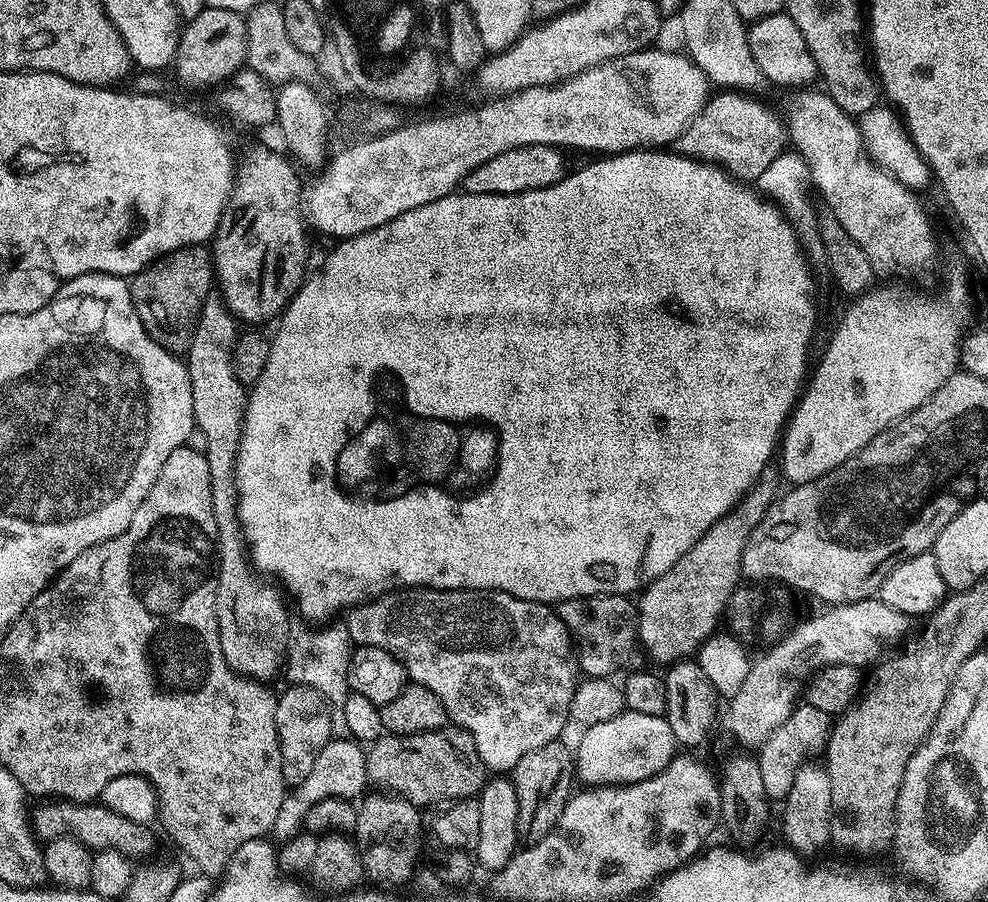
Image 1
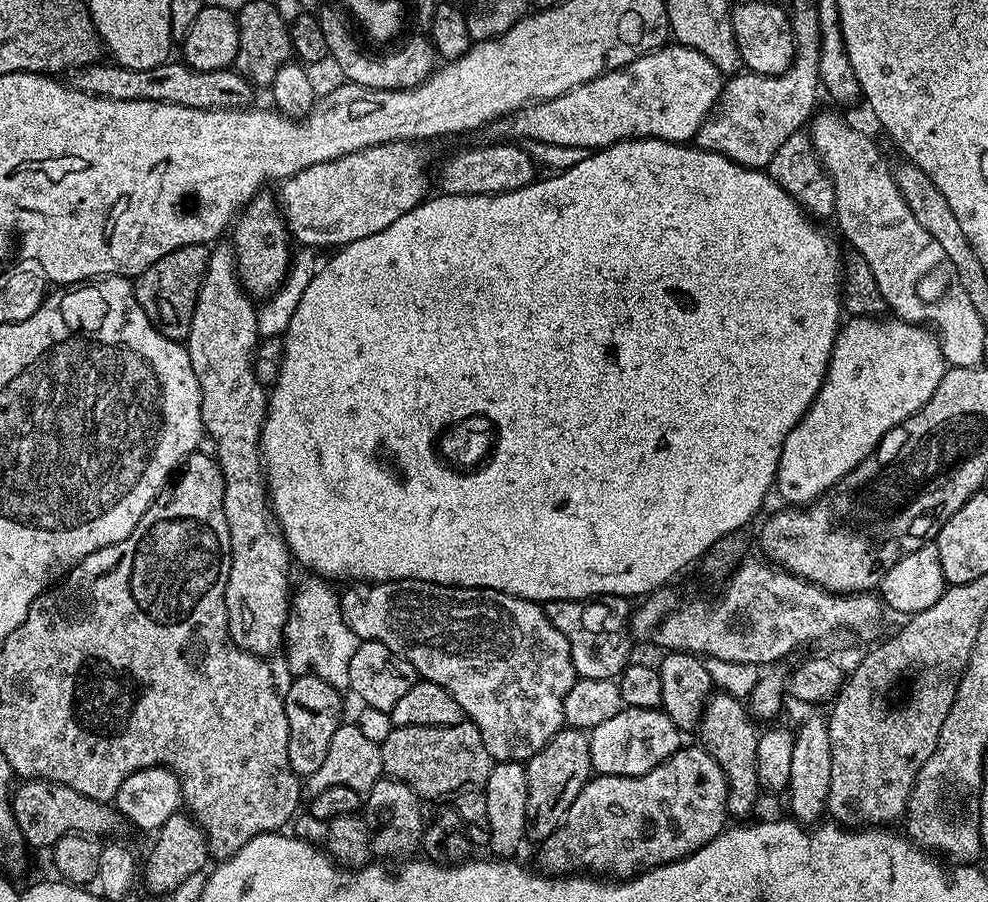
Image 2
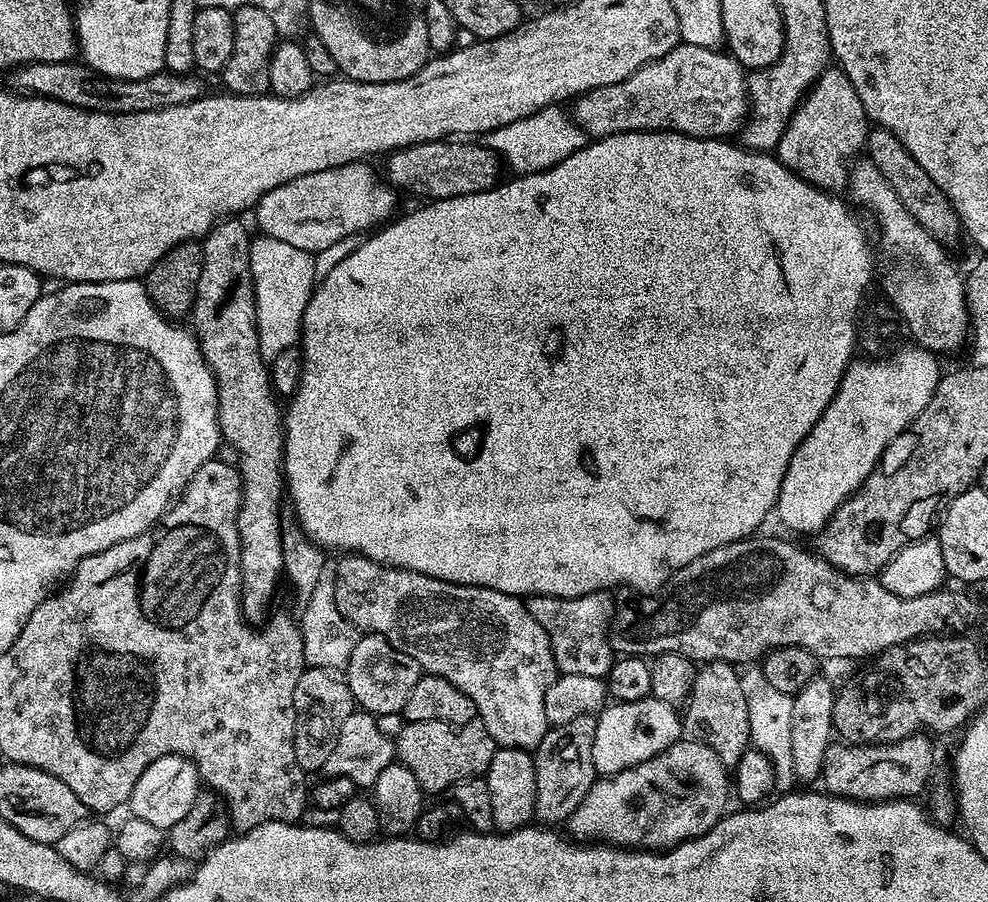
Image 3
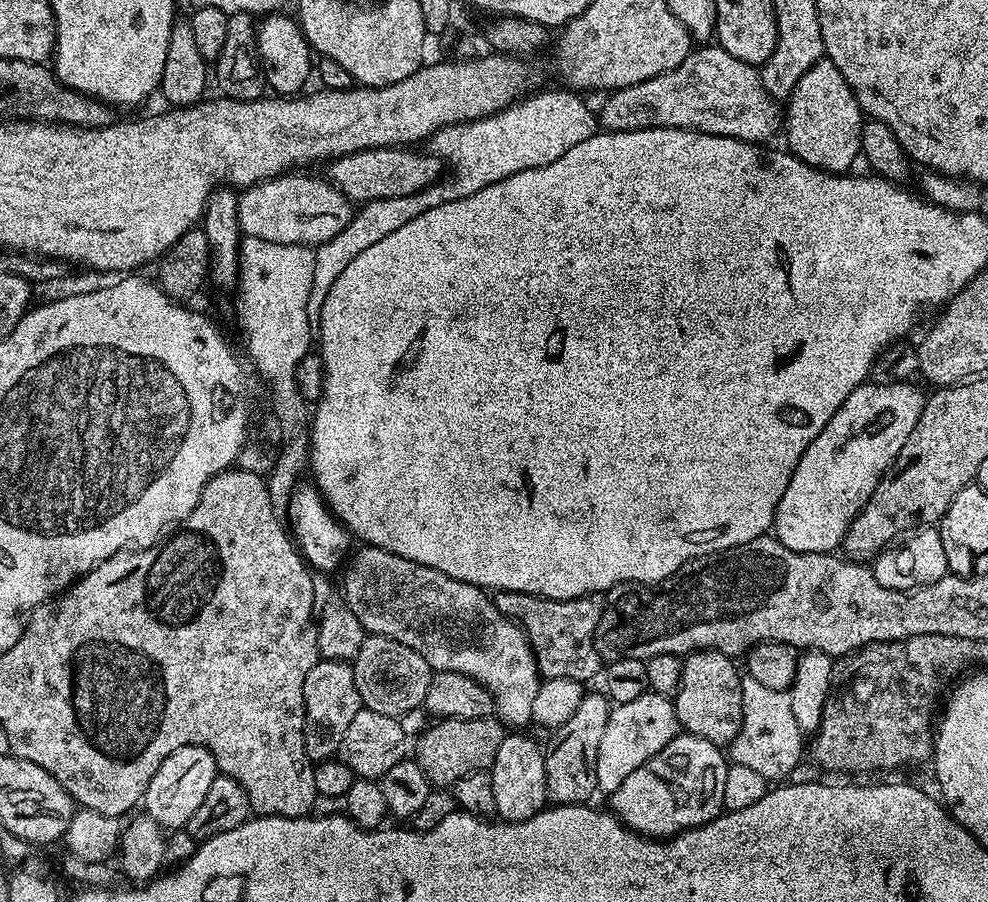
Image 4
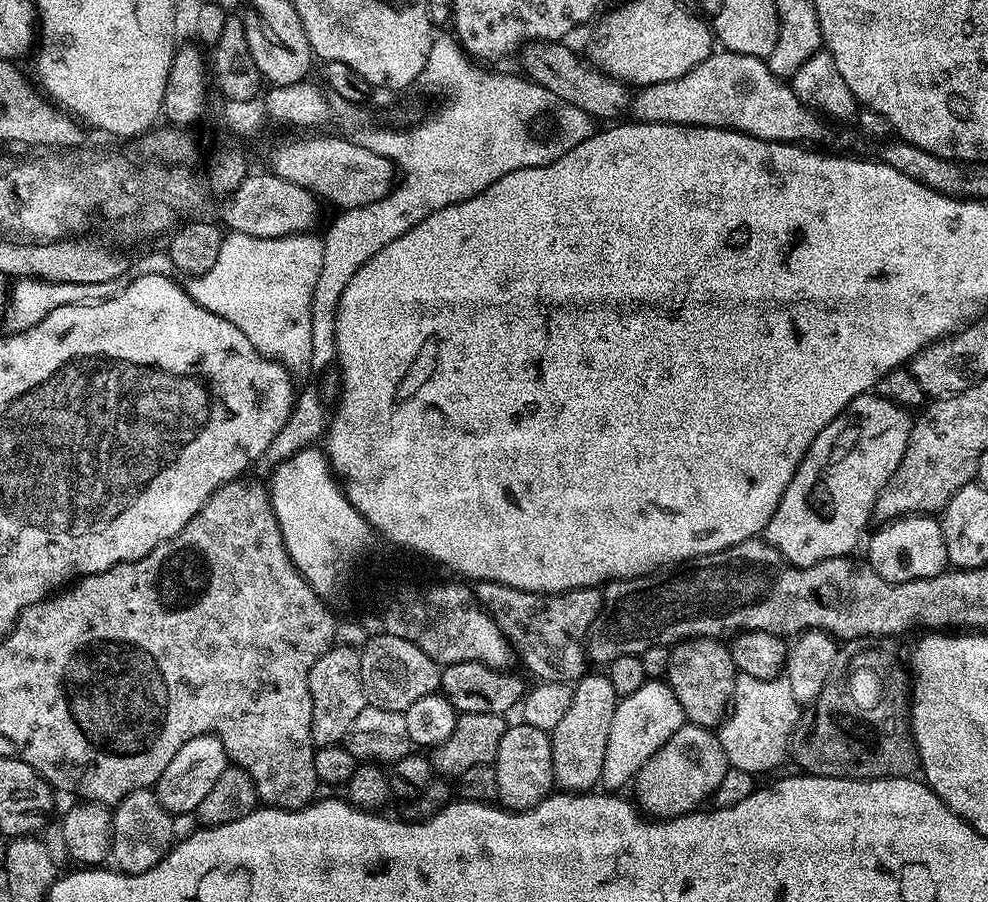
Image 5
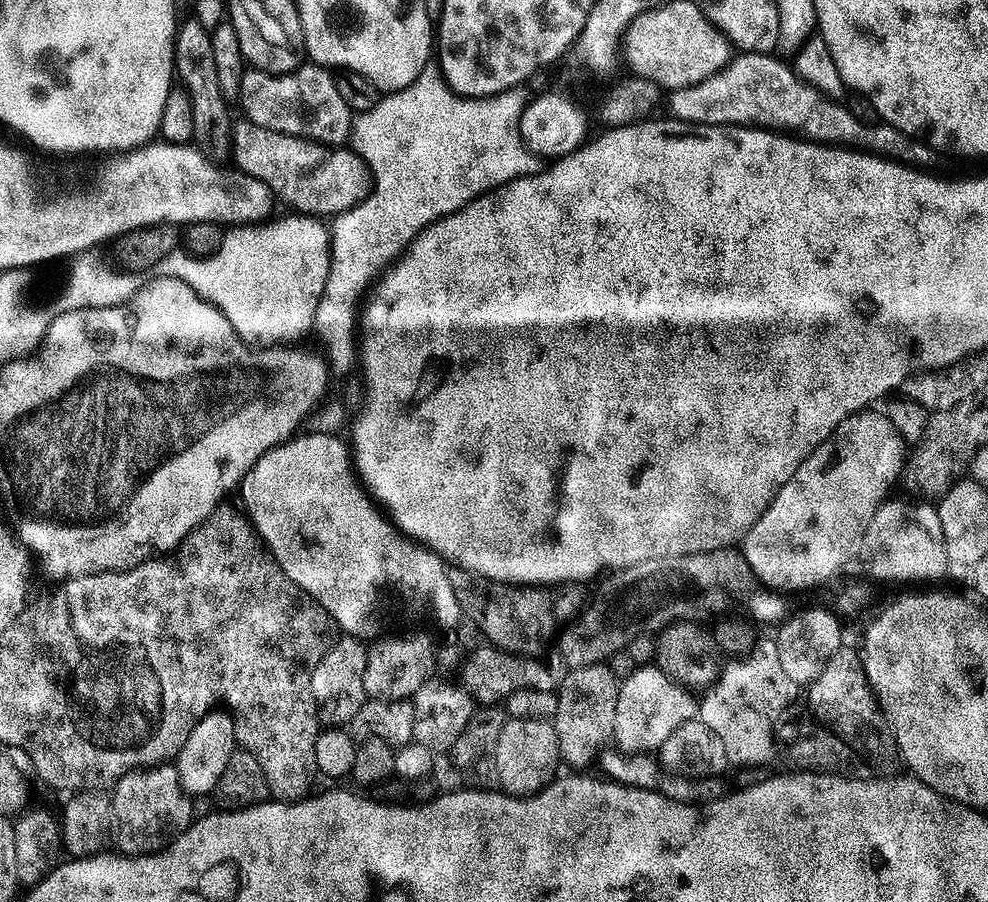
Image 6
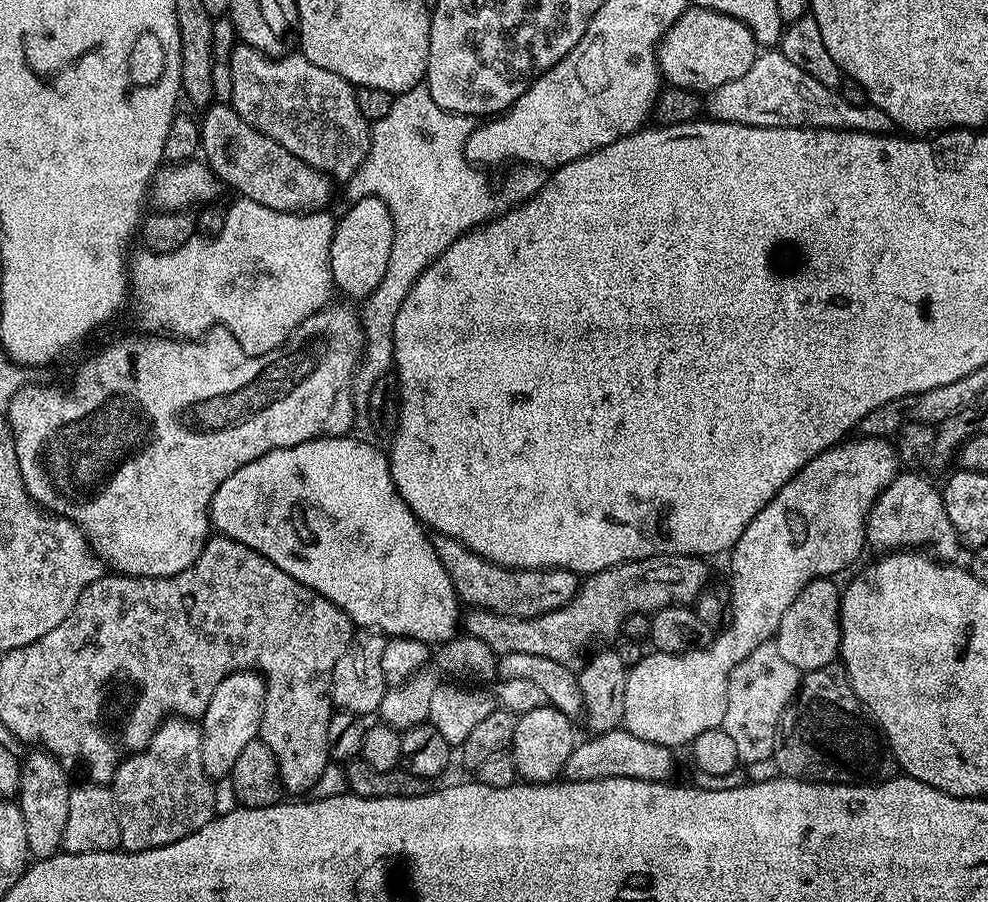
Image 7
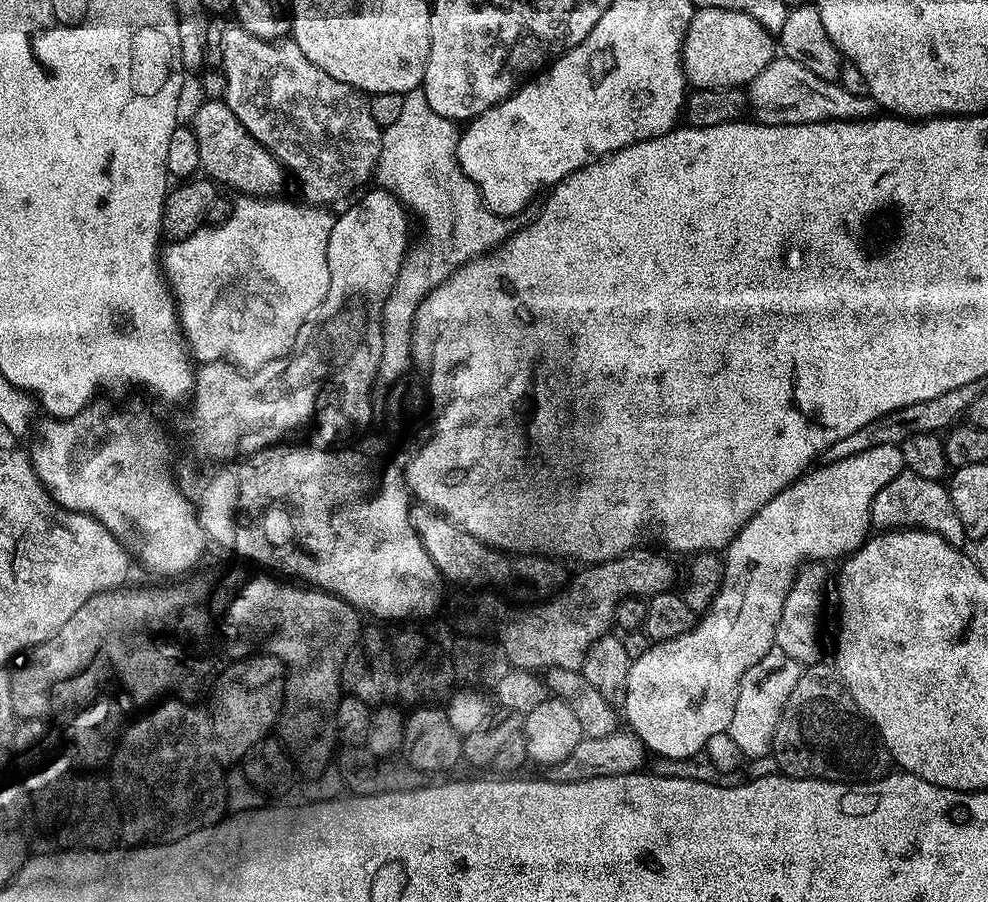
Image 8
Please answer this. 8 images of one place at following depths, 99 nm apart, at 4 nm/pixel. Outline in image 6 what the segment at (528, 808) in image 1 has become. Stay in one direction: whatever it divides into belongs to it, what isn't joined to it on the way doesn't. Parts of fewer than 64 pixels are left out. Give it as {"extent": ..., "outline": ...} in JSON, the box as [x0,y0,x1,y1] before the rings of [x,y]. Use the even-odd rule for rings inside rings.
{"extent":[554,663,620,770],"outline":[[[607,663],[602,664],[591,664],[590,666],[582,666],[581,668],[568,668],[565,671],[565,676],[563,680],[559,681],[558,684],[558,710],[556,711],[554,717],[554,723],[556,726],[556,733],[558,734],[558,744],[560,746],[560,759],[565,765],[569,764],[569,769],[572,770],[584,770],[588,763],[595,761],[599,757],[600,753],[604,751],[605,748],[609,747],[610,741],[614,737],[614,718],[616,717],[618,711],[618,690],[620,689],[620,680],[612,672],[611,667]]]}

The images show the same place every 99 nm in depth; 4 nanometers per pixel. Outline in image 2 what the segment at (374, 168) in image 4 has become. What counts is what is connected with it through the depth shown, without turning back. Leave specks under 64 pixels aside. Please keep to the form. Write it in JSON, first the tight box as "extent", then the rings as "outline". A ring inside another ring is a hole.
{"extent":[440,142,534,196],"outline":[[[504,142],[508,144],[484,144],[481,148],[468,148],[465,152],[456,152],[440,168],[441,193],[449,196],[499,196],[502,192],[513,192],[522,186],[531,184],[534,179],[534,161],[531,151],[527,147],[519,148],[519,143]]]}

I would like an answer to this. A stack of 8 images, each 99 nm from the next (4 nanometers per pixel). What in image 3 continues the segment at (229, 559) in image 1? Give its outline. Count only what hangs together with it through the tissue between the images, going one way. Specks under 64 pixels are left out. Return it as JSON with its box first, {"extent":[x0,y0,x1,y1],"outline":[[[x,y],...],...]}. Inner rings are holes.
{"extent":[190,218,286,617],"outline":[[[224,218],[221,219],[215,226],[208,231],[207,236],[203,237],[202,247],[204,249],[204,257],[202,258],[202,278],[198,278],[198,290],[196,291],[196,300],[192,304],[190,313],[191,327],[194,329],[196,341],[200,344],[200,349],[204,355],[204,361],[210,366],[210,370],[216,379],[216,389],[218,390],[218,422],[220,423],[220,434],[225,445],[228,444],[236,451],[236,456],[240,459],[238,463],[238,471],[240,473],[240,509],[236,515],[238,522],[238,534],[240,535],[240,610],[245,617],[252,616],[263,617],[264,604],[268,604],[272,600],[272,594],[276,590],[276,583],[281,582],[283,566],[283,548],[282,538],[280,537],[280,521],[282,512],[280,512],[280,503],[285,503],[286,500],[286,481],[284,478],[284,470],[282,467],[282,457],[284,454],[284,430],[282,427],[282,408],[278,403],[278,397],[272,391],[272,382],[270,379],[270,368],[263,356],[260,354],[260,339],[256,333],[256,289],[252,286],[252,271],[250,270],[250,250],[252,249],[252,240],[248,232],[244,229],[244,224],[240,218]]]}

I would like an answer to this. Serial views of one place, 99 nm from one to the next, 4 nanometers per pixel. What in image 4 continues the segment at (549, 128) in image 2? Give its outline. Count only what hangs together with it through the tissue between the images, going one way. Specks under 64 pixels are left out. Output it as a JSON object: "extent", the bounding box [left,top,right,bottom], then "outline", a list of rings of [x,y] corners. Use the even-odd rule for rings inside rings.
{"extent":[598,46,782,142],"outline":[[[713,46],[697,47],[677,68],[646,78],[634,86],[617,88],[601,108],[598,108],[598,124],[610,132],[629,132],[643,128],[685,128],[691,132],[705,132],[715,136],[729,136],[735,140],[768,142],[782,128],[782,112],[777,101],[764,89],[760,73],[755,67],[730,54],[724,48]]]}

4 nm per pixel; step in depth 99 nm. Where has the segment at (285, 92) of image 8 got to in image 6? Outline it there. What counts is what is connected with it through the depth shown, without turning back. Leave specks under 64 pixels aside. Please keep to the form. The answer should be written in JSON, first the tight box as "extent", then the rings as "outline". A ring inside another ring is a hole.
{"extent":[238,62,354,146],"outline":[[[311,62],[277,76],[249,67],[242,78],[238,107],[244,111],[241,113],[246,119],[258,126],[266,126],[266,130],[321,146],[347,145],[352,134],[354,113],[350,106],[346,106],[342,94],[338,94],[336,76],[329,69]]]}

